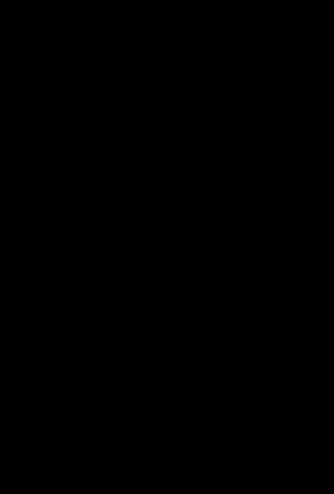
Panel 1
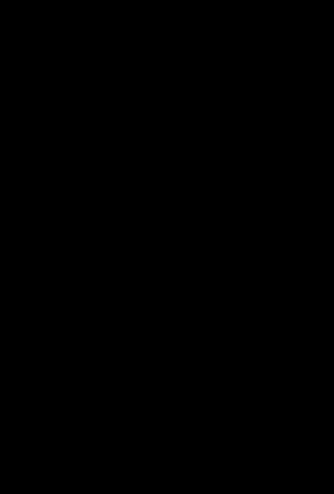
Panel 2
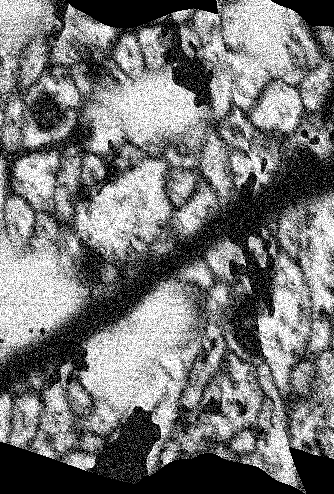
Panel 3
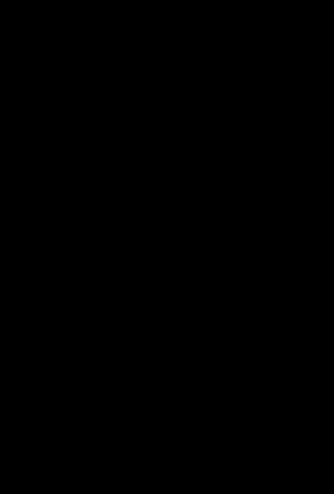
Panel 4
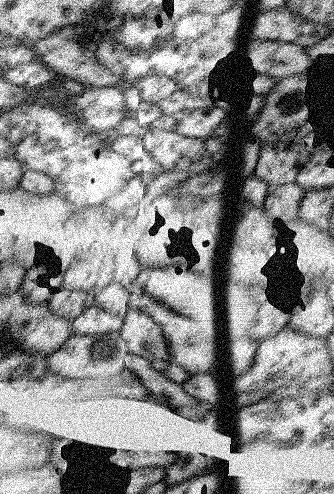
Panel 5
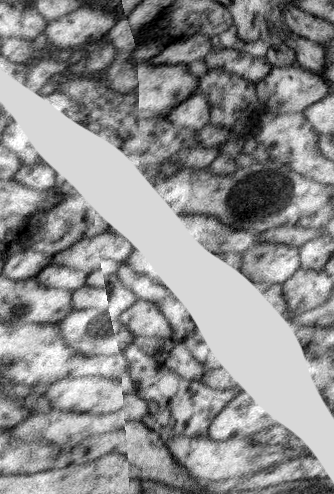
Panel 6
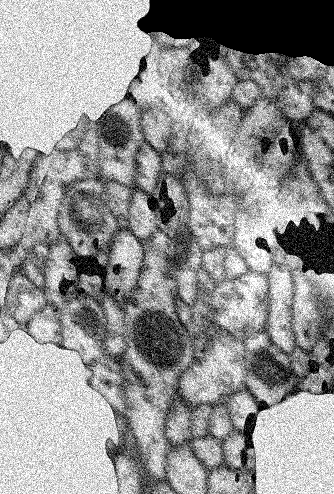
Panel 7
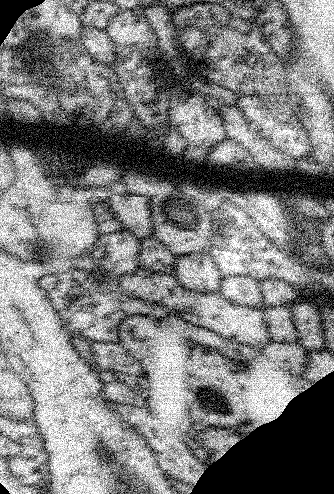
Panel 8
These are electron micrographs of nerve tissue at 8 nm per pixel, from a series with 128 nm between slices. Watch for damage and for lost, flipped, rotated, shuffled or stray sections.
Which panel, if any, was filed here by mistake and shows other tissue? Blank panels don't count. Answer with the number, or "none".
none

